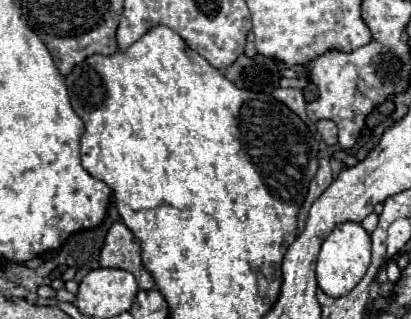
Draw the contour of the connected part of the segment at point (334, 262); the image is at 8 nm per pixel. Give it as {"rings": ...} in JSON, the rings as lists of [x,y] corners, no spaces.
{"rings":[[[342,222],[332,230],[332,234],[324,240],[318,262],[316,262],[316,278],[318,286],[328,294],[328,296],[344,296],[348,294],[366,274],[368,264],[370,264],[370,234],[362,228],[360,222]]]}

